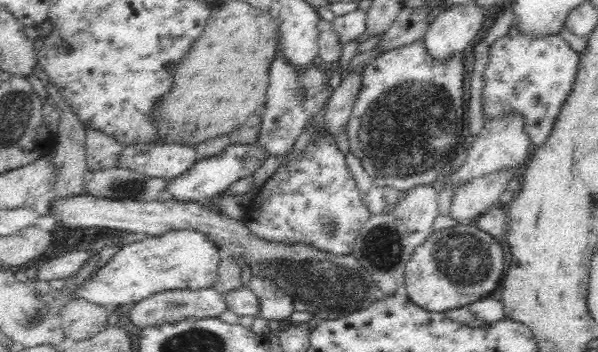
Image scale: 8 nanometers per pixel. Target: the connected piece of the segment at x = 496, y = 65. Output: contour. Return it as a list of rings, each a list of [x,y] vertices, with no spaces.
[[[513,23],[505,36],[489,46],[487,56],[482,92],[485,118],[496,119],[509,113],[518,113],[526,121],[524,129],[533,147],[544,144],[574,88],[579,52],[572,49],[560,34],[528,37]]]

